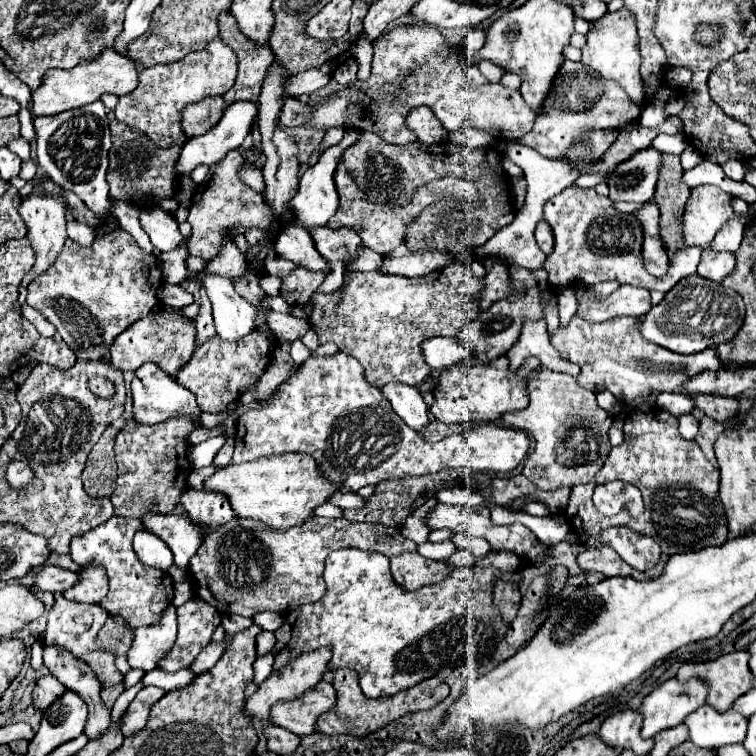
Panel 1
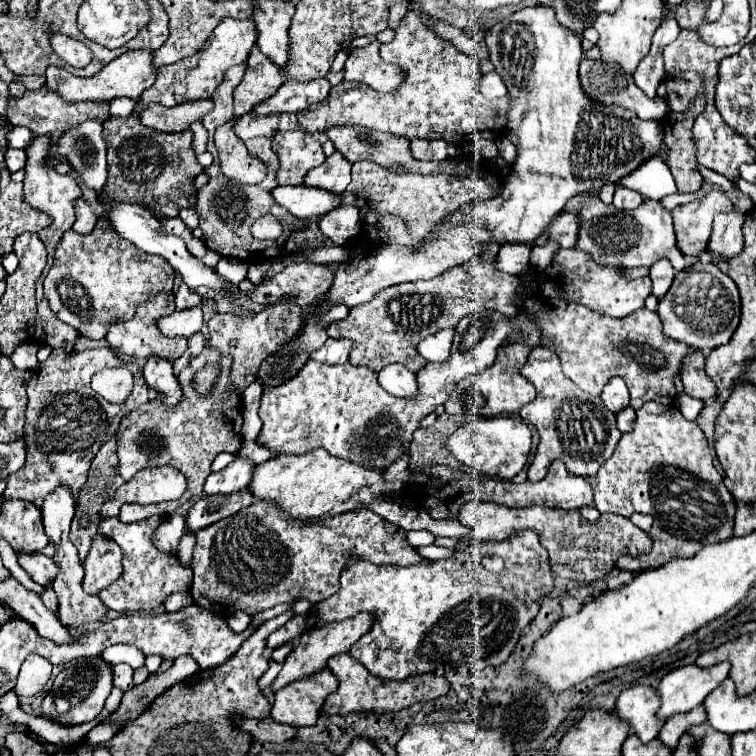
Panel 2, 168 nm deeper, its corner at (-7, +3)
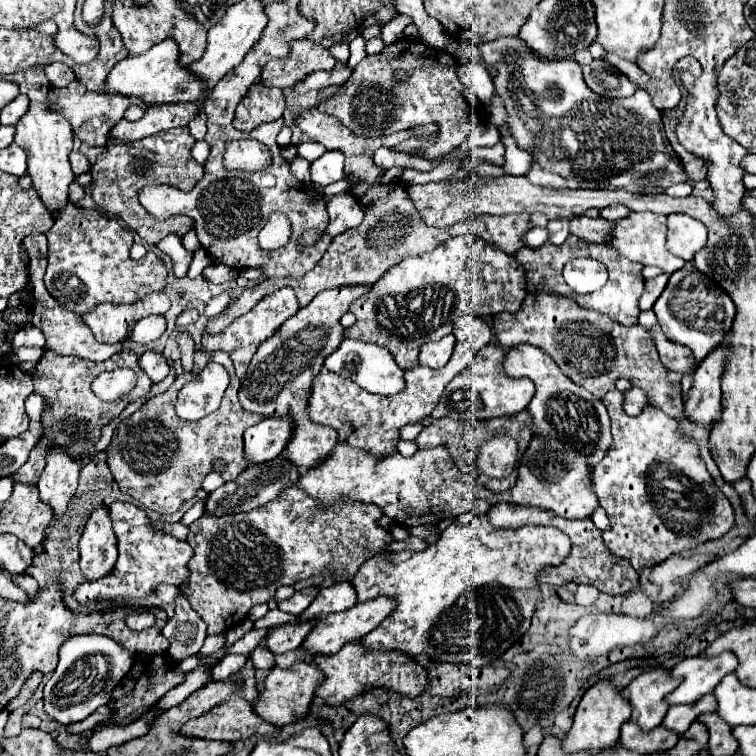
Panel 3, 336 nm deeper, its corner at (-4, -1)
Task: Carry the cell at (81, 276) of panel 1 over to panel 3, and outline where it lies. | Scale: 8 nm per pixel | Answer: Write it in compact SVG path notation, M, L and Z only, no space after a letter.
M68 203L68 209L62 209L62 213L56 215L56 223L46 233L46 237L46 289L64 309L80 317L100 303L134 303L136 299L142 299L144 295L162 291L166 287L166 263L154 251L148 251L146 257L138 261L132 259L132 231L98 211L74 207Z

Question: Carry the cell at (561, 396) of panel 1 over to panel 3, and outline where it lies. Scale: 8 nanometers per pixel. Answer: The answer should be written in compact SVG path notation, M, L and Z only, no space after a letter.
M518 345L506 353L504 369L508 375L528 377L536 385L534 399L528 405L534 437L552 435L554 439L568 443L574 451L584 453L586 457L590 457L596 449L602 449L602 451L610 449L612 445L610 417L606 413L604 403L596 399L592 393L588 393L586 389L574 385L568 377L564 377L548 353L532 345Z

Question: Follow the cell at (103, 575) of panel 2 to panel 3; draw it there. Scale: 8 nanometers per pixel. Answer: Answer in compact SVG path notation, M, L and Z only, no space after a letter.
M100 507L90 515L80 537L80 569L88 581L98 581L114 569L116 559L118 549L108 507Z

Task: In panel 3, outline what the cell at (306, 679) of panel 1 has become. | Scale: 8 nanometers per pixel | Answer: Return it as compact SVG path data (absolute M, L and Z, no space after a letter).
M376 597L374 601L366 601L366 603L356 603L352 609L342 611L342 613L330 613L326 617L320 617L316 621L316 625L312 627L312 631L308 633L308 637L302 643L302 649L306 649L310 653L310 657L314 659L316 655L334 655L338 653L346 643L354 643L360 641L366 633L370 633L372 629L376 629L388 615L390 611L394 611L394 599L390 597Z

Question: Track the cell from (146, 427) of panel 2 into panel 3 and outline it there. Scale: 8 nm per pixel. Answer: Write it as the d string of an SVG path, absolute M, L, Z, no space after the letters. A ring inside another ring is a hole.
M198 349L194 353L194 369L192 373L182 373L176 377L172 387L148 399L138 411L122 419L114 431L112 443L108 445L108 467L118 483L120 491L138 499L146 509L156 513L176 513L184 501L192 499L196 491L202 487L204 475L210 471L214 459L224 459L228 465L224 469L224 479L230 481L238 473L244 471L244 445L242 433L264 419L262 415L244 411L238 401L240 379L234 375L234 365L230 355L224 351L204 351ZM208 361L226 361L226 371L230 375L230 385L224 393L222 405L218 411L198 419L198 421L184 421L174 411L176 393L182 389L184 383L196 375Z

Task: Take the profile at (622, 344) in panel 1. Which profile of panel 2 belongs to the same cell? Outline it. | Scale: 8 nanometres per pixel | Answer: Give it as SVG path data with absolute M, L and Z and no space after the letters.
M539 295L528 298L525 305L528 316L534 316L542 333L543 347L559 355L563 373L571 377L571 381L577 383L577 387L583 391L601 395L609 377L619 375L629 387L633 409L639 409L647 401L667 405L675 399L675 387L671 379L679 373L681 359L693 353L693 349L685 343L665 339L657 313L639 309L625 319L613 319L565 299L550 299Z

